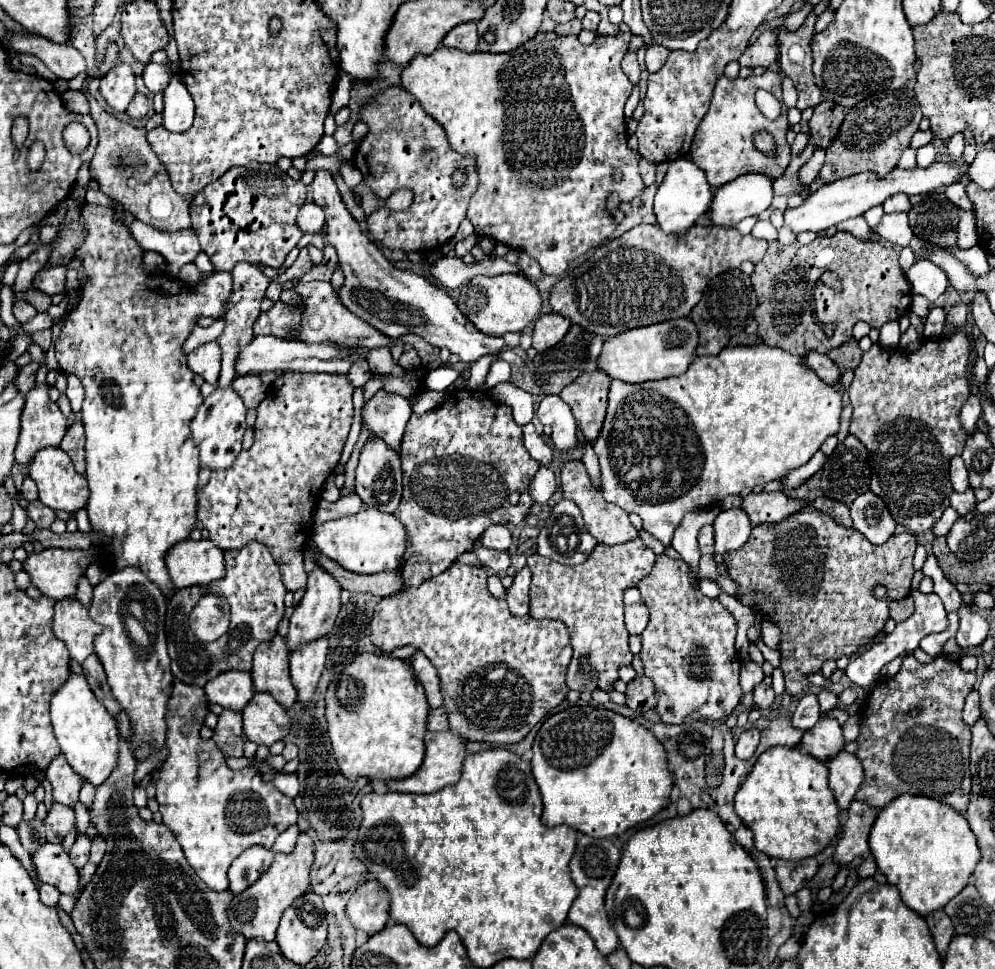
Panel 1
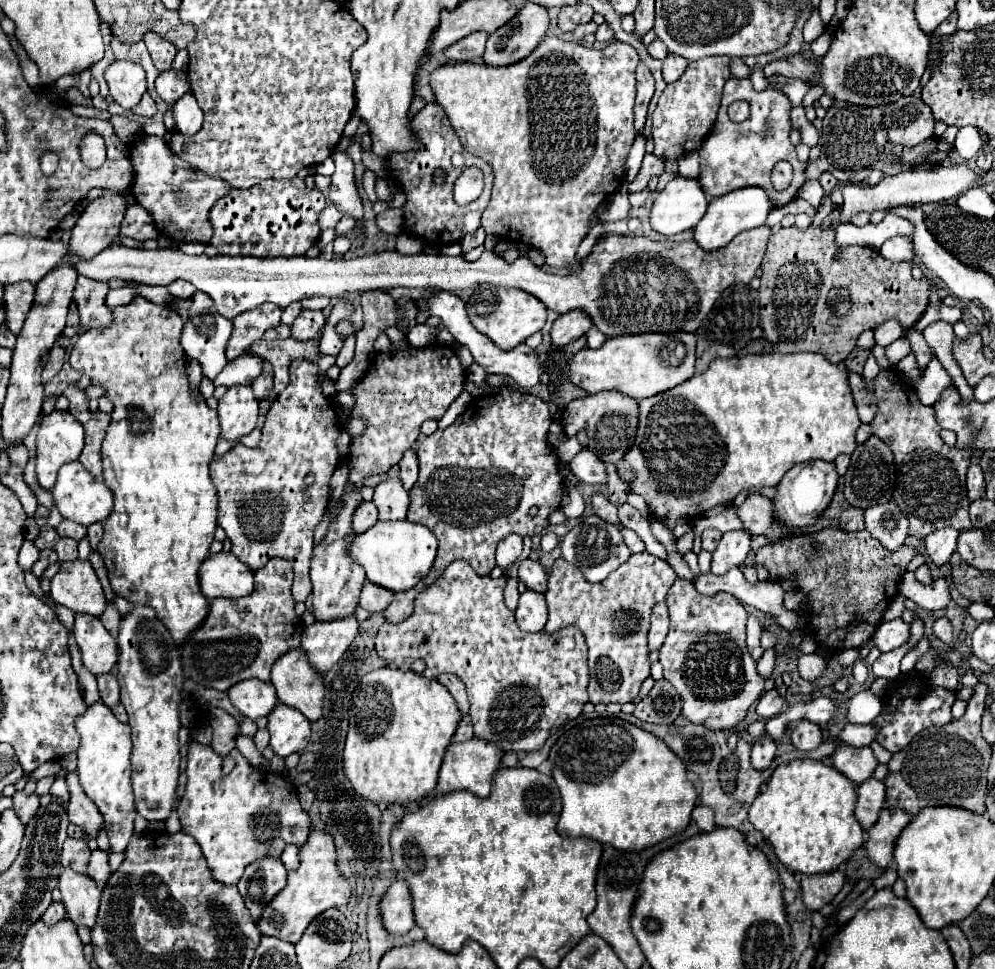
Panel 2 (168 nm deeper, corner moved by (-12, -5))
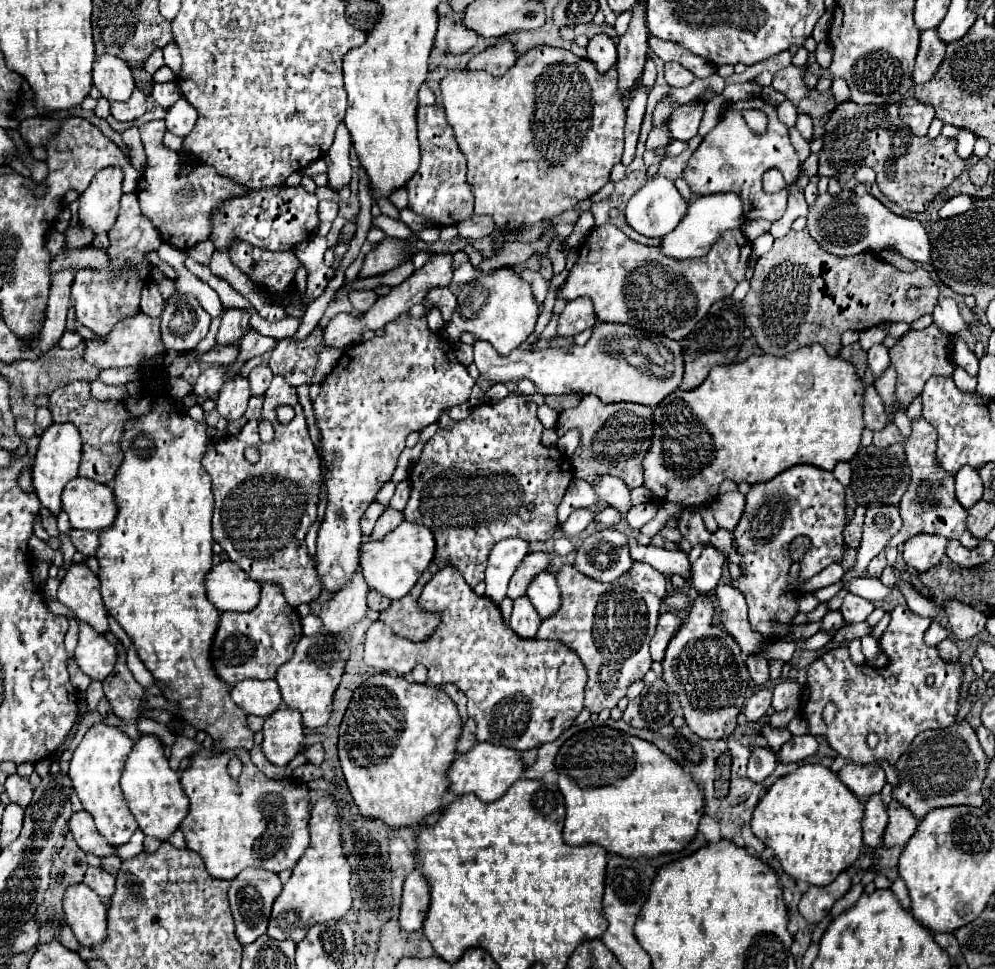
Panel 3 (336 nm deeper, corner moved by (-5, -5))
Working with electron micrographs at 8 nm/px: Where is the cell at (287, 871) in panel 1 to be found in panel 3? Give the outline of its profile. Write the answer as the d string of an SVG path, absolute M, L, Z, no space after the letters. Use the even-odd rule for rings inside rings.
M322 796L312 808L310 820L312 842L294 866L292 878L284 884L282 894L276 898L268 936L274 940L294 940L300 942L306 932L320 922L342 920L352 908L350 894L350 864L342 850L342 830L340 830L340 810L332 796Z

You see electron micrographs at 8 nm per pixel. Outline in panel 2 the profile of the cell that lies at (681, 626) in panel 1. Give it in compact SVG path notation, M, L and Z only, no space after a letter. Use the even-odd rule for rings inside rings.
M677 578L673 582L665 598L665 604L669 608L671 626L665 644L659 650L659 662L665 670L665 680L673 684L679 698L683 700L681 714L693 724L705 724L709 720L709 730L735 728L737 722L745 718L749 706L759 700L765 684L765 680L757 674L755 660L745 648L745 620L747 620L745 608L739 604L735 596L727 592L717 592L715 596L705 598L695 590L693 580L685 580L685 578Z

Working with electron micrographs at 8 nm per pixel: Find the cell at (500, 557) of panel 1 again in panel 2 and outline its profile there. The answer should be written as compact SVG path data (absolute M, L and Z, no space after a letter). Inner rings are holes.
M529 558L519 562L519 580L523 580L527 584L527 588L537 590L537 592L545 592L545 578L547 572L543 570L543 566L539 562L533 562Z

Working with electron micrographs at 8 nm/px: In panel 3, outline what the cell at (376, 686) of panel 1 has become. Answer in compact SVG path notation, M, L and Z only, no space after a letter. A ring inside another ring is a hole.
M370 676L352 696L340 724L338 754L348 790L366 818L378 818L388 828L412 828L422 824L428 814L442 810L442 796L450 786L448 768L456 758L456 742L462 732L462 718L454 702L434 686L408 682L402 676Z

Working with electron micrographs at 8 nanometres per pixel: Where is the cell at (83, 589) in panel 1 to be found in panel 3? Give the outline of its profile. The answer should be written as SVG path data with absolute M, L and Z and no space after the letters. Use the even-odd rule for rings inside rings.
M108 632L106 638L118 648L118 662L114 666L114 674L110 674L110 678L106 678L104 684L104 694L110 700L112 712L114 716L118 716L122 720L120 730L132 738L138 740L140 732L138 732L138 718L140 718L140 696L144 694L144 688L134 680L132 672L126 666L126 650L124 646L118 646L118 638Z

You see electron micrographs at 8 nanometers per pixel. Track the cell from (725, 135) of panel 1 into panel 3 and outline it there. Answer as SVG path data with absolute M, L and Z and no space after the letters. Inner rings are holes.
M750 98L732 102L726 106L722 120L716 124L716 128L704 136L698 150L690 156L688 166L684 168L682 178L688 182L694 196L704 194L718 194L718 192L734 192L740 196L744 206L744 218L746 220L770 220L776 222L784 216L786 210L786 196L788 190L780 190L774 194L764 192L762 188L762 176L766 170L776 168L782 172L786 182L794 182L800 174L800 162L798 156L790 144L788 138L788 126L782 124L776 116L776 106L762 98ZM744 110L760 110L768 116L768 128L762 134L756 134L748 128L742 112Z

